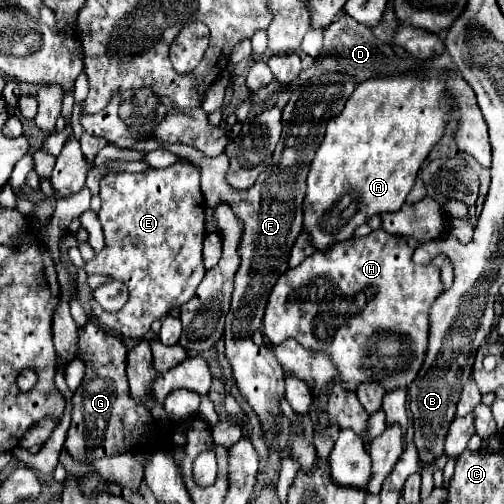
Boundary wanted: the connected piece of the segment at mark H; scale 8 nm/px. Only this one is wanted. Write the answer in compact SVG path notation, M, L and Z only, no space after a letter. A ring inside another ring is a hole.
M376 229L366 237L352 237L344 243L334 243L324 251L314 251L298 267L282 273L272 287L264 315L264 335L272 343L294 337L310 351L324 351L336 367L340 367L346 389L354 391L368 379L380 381L384 389L408 387L424 361L428 309L436 295L442 293L440 271L432 265L412 263L410 255L416 245L418 243L412 237L398 237Z

